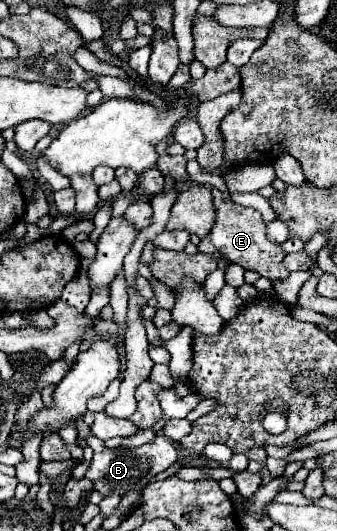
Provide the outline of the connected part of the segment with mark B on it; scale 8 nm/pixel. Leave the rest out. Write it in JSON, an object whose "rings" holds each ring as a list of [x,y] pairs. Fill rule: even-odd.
{"rings":[[[157,433],[157,437],[143,445],[143,447],[117,447],[117,449],[103,449],[101,453],[93,455],[93,461],[85,473],[85,479],[93,483],[93,491],[101,493],[103,497],[109,497],[111,493],[117,493],[123,497],[131,489],[143,489],[147,483],[151,483],[161,471],[171,467],[177,461],[177,449],[171,439],[167,439],[163,433]]]}

